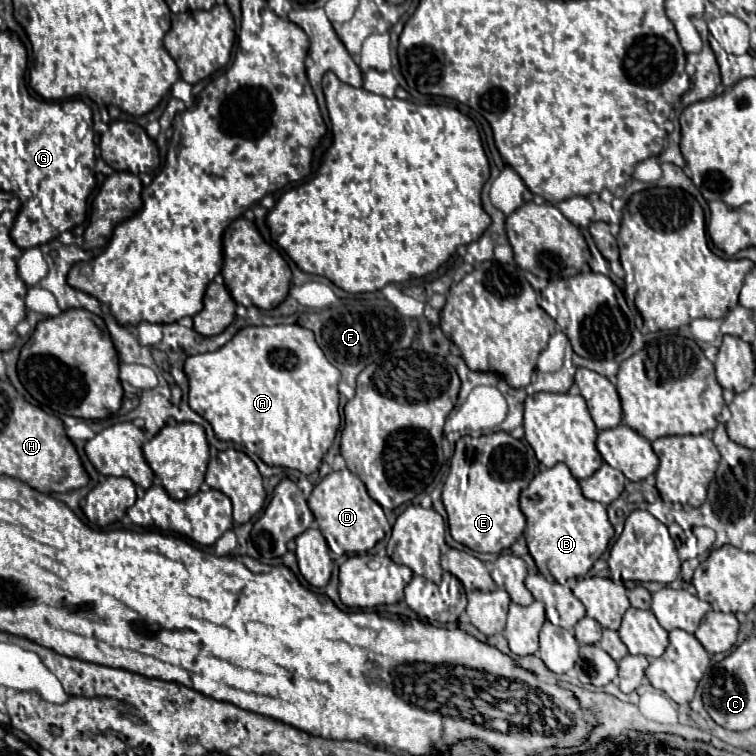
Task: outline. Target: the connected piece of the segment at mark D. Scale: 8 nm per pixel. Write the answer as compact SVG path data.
M350 470L330 472L322 482L318 482L308 498L308 506L330 550L337 555L364 554L374 548L374 544L382 540L388 530L382 508L368 496L364 482Z

